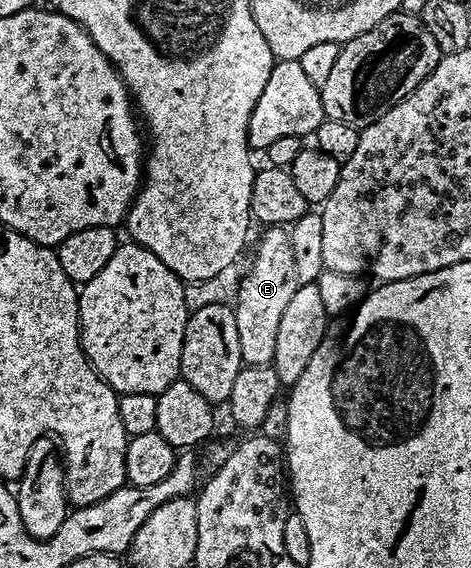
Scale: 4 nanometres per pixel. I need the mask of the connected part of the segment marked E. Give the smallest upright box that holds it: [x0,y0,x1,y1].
[233,226,299,366]

